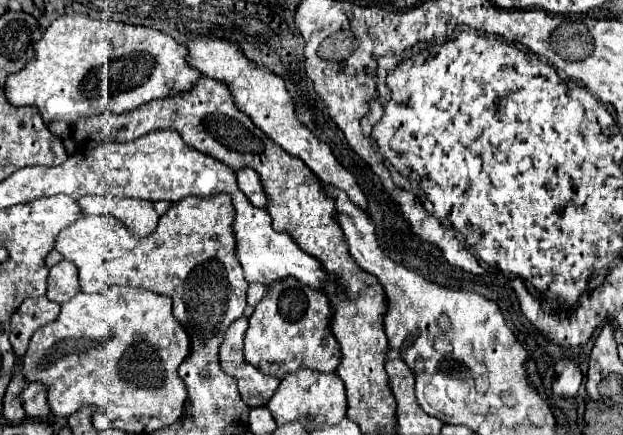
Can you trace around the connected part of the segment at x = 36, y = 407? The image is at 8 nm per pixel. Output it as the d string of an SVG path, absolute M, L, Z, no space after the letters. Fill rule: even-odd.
M28 383L20 393L20 401L30 419L46 419L50 413L46 403L46 387L40 383Z

